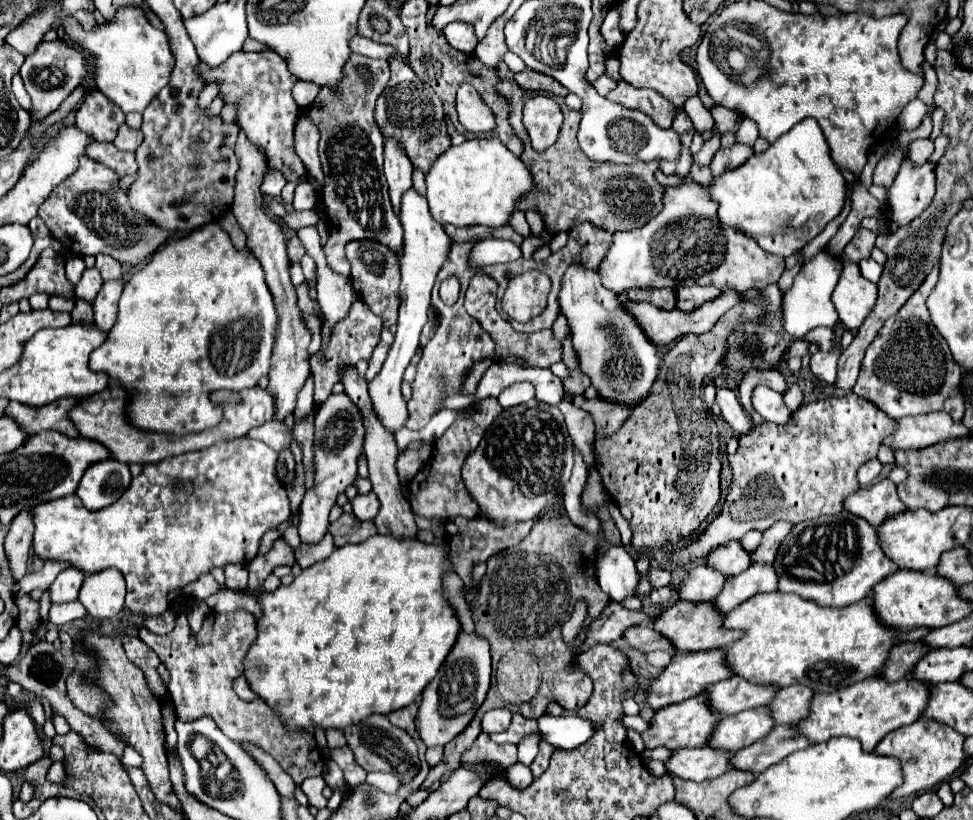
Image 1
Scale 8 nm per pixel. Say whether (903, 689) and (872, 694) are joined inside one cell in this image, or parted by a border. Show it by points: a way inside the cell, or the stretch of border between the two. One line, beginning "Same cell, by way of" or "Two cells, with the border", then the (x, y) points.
Same cell, by way of (888, 692)

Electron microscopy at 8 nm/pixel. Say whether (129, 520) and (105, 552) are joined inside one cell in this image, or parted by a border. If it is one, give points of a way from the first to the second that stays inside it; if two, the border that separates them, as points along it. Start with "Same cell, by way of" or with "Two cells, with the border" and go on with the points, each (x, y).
Same cell, by way of (106, 526)

